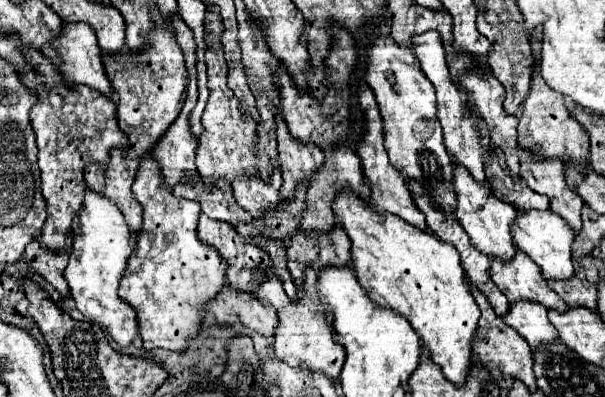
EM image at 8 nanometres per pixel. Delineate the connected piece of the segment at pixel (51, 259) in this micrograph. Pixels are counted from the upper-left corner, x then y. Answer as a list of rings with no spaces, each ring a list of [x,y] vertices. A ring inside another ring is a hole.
[[[38,241],[30,243],[24,251],[24,261],[38,271],[46,281],[50,281],[60,295],[68,297],[68,283],[64,279],[64,269],[68,263],[68,253],[56,253],[56,251],[46,251],[44,247],[40,247]]]

